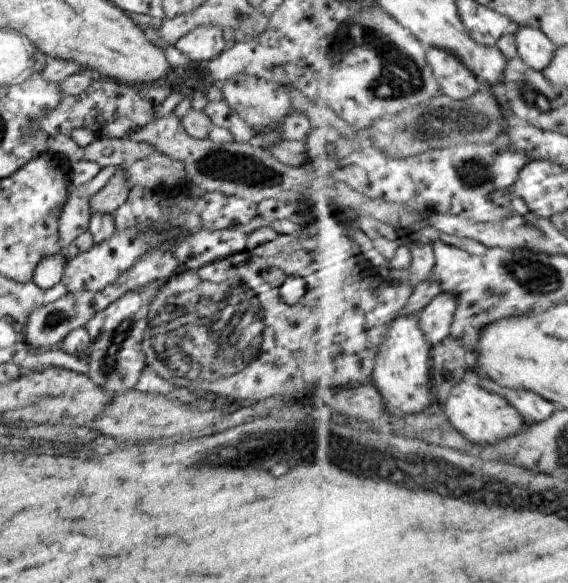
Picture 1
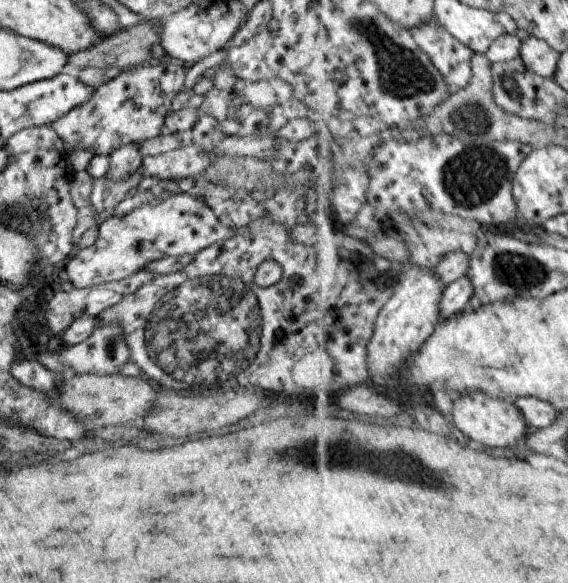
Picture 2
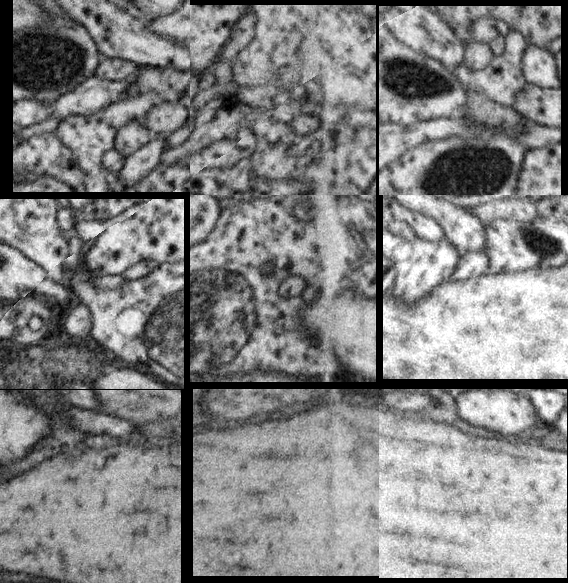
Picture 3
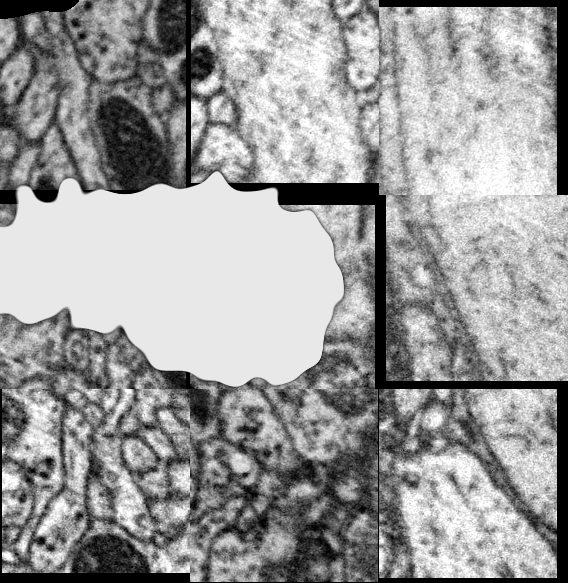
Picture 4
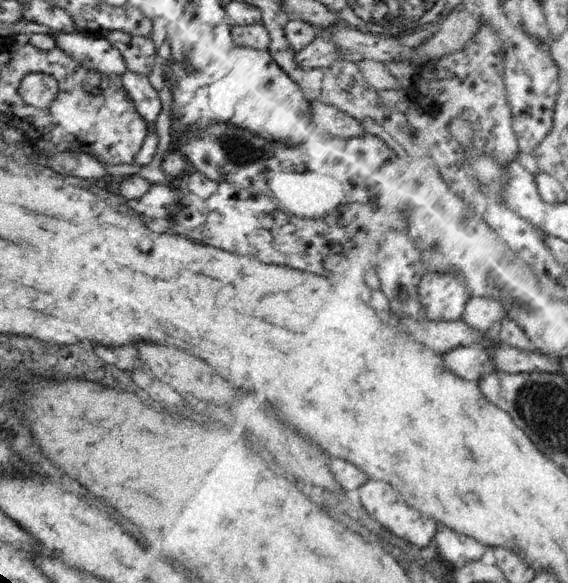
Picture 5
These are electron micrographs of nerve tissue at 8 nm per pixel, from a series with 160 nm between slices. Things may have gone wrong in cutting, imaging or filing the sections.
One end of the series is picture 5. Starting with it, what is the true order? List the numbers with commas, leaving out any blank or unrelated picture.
5, 4, 3, 2, 1

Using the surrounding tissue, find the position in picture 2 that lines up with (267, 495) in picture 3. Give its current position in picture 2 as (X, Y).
(257, 508)

